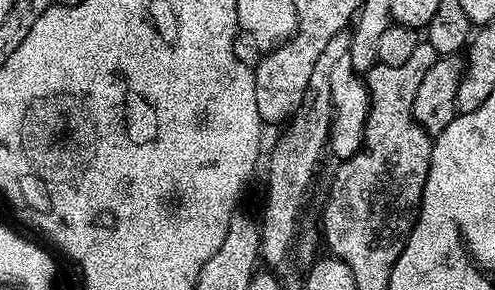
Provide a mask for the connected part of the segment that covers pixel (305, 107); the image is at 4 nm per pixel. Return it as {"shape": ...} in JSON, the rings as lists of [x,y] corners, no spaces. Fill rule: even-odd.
{"shape":[[[347,31],[338,33],[334,38],[330,38],[330,42],[326,42],[326,50],[322,50],[322,54],[318,54],[318,62],[314,62],[314,70],[310,74],[310,82],[306,85],[306,94],[302,94],[302,102],[298,107],[296,107],[296,112],[290,117],[290,119],[283,125],[284,133],[276,140],[276,145],[272,148],[272,153],[267,153],[266,164],[268,160],[268,185],[264,188],[264,213],[258,216],[258,227],[260,230],[260,260],[263,263],[268,263],[265,265],[276,266],[272,264],[280,264],[288,256],[288,251],[290,253],[293,251],[294,243],[298,238],[298,229],[296,230],[296,222],[300,218],[300,207],[304,204],[304,199],[308,196],[308,187],[312,184],[312,179],[316,176],[316,167],[320,164],[320,155],[324,152],[324,147],[328,144],[328,135],[334,132],[334,122],[332,126],[332,111],[334,111],[334,105],[331,100],[331,86],[328,79],[328,68],[332,68],[332,64],[336,64],[336,56],[340,56],[340,52],[344,52],[344,44],[351,44],[351,35]]]}

